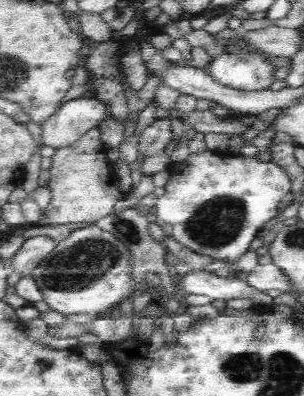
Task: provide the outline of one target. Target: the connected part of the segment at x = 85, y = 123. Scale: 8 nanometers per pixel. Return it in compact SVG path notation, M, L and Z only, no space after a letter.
M79 98L61 105L41 124L39 145L59 149L73 145L106 115L104 105L95 98Z

